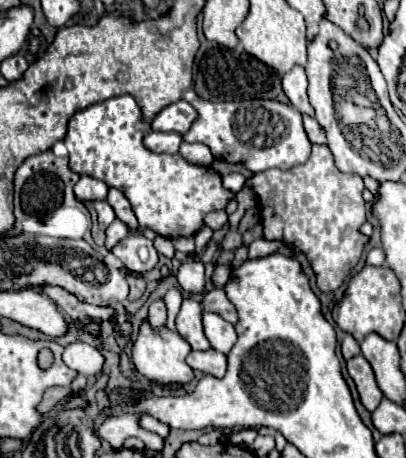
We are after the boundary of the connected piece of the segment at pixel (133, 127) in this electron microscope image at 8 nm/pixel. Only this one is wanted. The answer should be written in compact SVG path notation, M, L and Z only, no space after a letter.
M130 94L98 102L76 112L68 122L68 134L64 138L64 144L70 152L70 168L78 174L84 172L106 182L108 186L118 188L130 200L140 226L148 226L156 234L170 240L180 236L194 236L204 226L204 216L208 212L226 208L230 192L222 188L220 174L214 172L210 166L196 166L186 162L180 154L154 154L144 148L142 136L146 134L146 126L148 124L142 120L138 102Z

